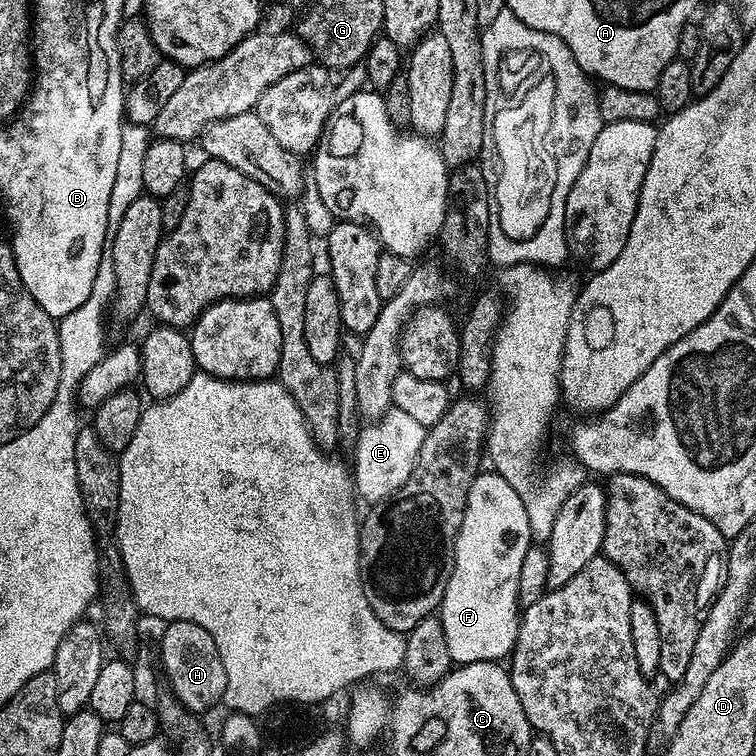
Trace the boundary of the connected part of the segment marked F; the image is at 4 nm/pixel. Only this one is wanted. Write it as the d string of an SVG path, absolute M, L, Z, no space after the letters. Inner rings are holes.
M494 470L481 471L466 498L454 566L438 609L453 665L483 660L500 662L511 653L518 638L522 612L522 558L526 558L526 550L533 544L530 522L526 522L526 506L518 490Z

